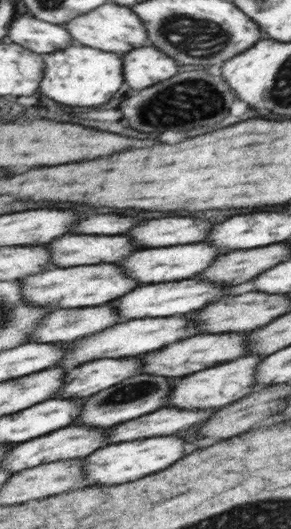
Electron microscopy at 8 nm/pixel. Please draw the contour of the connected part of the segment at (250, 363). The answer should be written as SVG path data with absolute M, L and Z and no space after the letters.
M247 354L245 357L224 362L212 366L210 369L183 377L180 381L175 381L172 384L172 393L168 402L170 402L171 407L175 408L211 408L213 410L229 405L230 402L238 401L246 394L262 388L254 382L254 372L256 366L264 358L265 356Z

